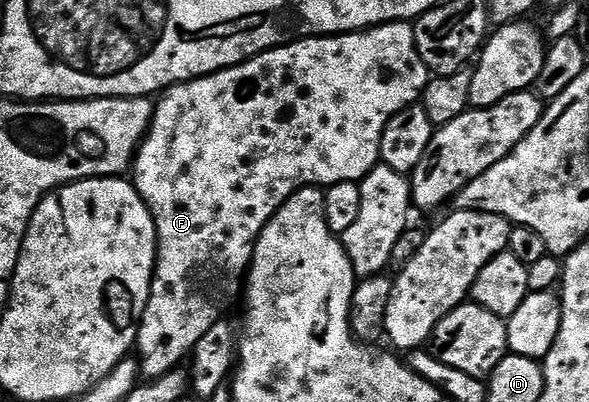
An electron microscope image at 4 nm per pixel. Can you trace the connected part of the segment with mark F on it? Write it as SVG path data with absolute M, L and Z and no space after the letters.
M386 22L383 26L372 26L370 30L357 30L354 34L333 34L325 38L300 38L293 42L288 42L282 46L275 46L272 50L264 50L262 54L255 58L250 58L248 62L242 62L236 66L226 66L224 70L219 70L216 74L206 74L204 78L190 78L187 82L177 82L174 86L167 87L162 91L161 97L155 102L155 115L151 117L151 127L147 129L147 134L143 141L139 143L139 148L133 163L133 185L135 191L141 196L141 200L149 208L151 219L155 222L155 241L157 243L157 253L155 255L155 276L151 280L151 295L149 296L149 304L143 313L143 320L139 324L139 336L137 339L137 361L144 379L150 380L165 376L165 372L176 369L180 365L179 362L188 357L191 351L195 349L197 340L201 340L201 336L205 336L205 332L209 332L209 328L213 328L213 324L217 324L224 317L223 314L231 305L240 301L241 295L245 290L245 279L247 269L251 267L251 257L255 251L255 241L261 236L261 232L267 227L267 222L290 198L295 195L297 190L303 189L305 186L318 186L326 188L333 184L341 184L342 182L358 182L361 183L363 178L375 166L380 165L381 159L381 132L385 132L385 124L389 124L389 120L393 120L393 116L401 113L403 109L416 105L423 97L423 89L427 87L429 81L429 73L426 64L421 60L421 55L417 52L417 43L414 40L414 28L411 22Z

